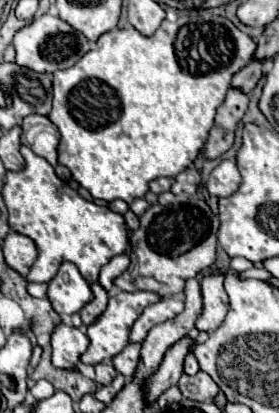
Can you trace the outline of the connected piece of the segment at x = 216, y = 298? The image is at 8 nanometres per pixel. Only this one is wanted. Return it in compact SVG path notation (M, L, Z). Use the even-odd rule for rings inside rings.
M204 275L202 285L202 297L204 297L204 311L196 321L198 331L214 331L222 325L226 313L228 313L228 295L222 287L224 275Z

